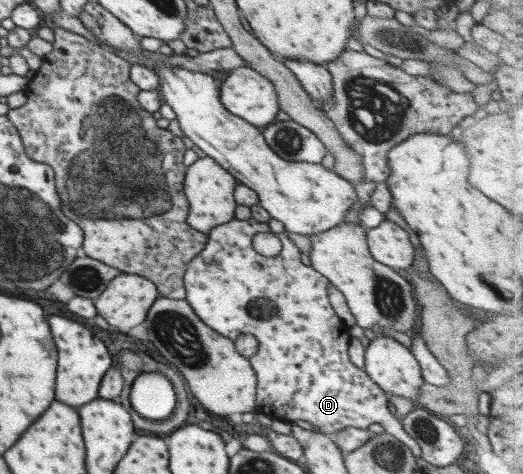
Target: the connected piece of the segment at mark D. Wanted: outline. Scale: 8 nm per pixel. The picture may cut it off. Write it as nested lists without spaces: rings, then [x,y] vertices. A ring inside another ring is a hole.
[[[251,217],[246,220],[236,220],[232,219],[226,223],[221,223],[216,227],[213,227],[206,237],[206,243],[204,247],[200,250],[198,255],[195,255],[187,264],[184,271],[184,289],[185,300],[188,305],[194,310],[194,313],[210,327],[214,329],[216,333],[228,337],[230,341],[234,341],[239,335],[251,335],[255,342],[257,343],[257,349],[254,355],[249,357],[249,364],[251,368],[255,371],[255,378],[257,379],[255,385],[255,409],[256,413],[264,413],[272,419],[285,420],[288,422],[293,422],[296,419],[300,421],[306,421],[310,425],[316,427],[317,431],[320,433],[334,433],[335,431],[344,429],[344,427],[356,427],[358,429],[366,430],[368,425],[372,423],[378,423],[381,425],[386,433],[393,435],[399,442],[402,442],[409,450],[412,456],[421,457],[421,451],[419,445],[410,437],[401,426],[401,423],[396,420],[395,416],[390,414],[388,408],[386,408],[386,396],[385,393],[374,383],[362,369],[358,369],[350,360],[347,354],[347,348],[349,347],[349,334],[348,327],[344,322],[336,316],[334,310],[328,302],[328,295],[326,294],[326,288],[329,287],[329,281],[323,276],[318,274],[312,266],[306,266],[300,261],[300,252],[298,248],[292,244],[290,239],[286,237],[284,233],[276,233],[275,236],[281,243],[280,252],[273,257],[264,257],[259,255],[250,244],[252,236],[257,233],[269,233],[270,229],[267,223],[258,223]]]

